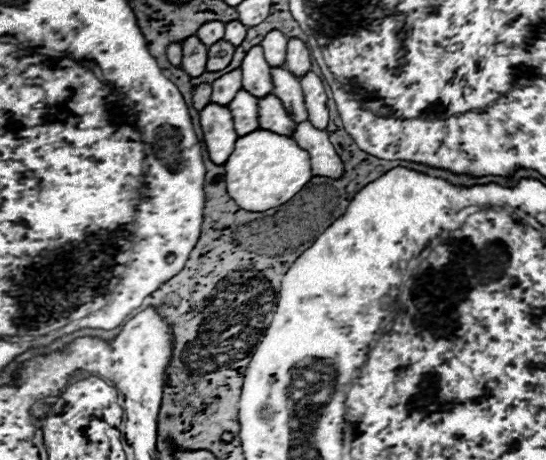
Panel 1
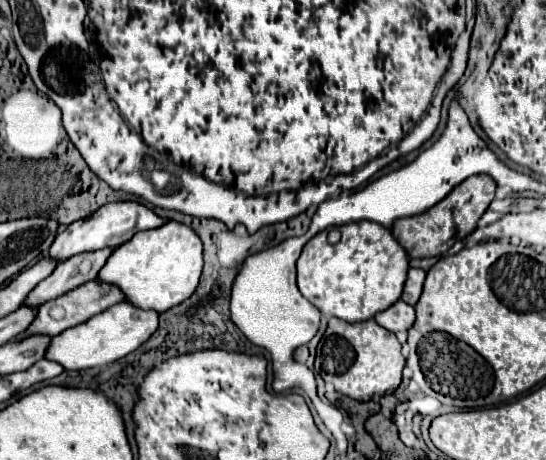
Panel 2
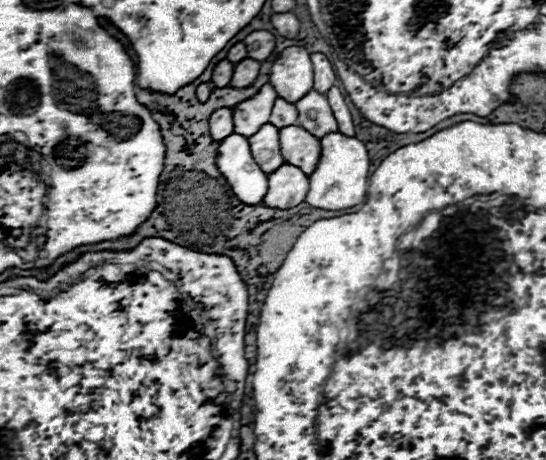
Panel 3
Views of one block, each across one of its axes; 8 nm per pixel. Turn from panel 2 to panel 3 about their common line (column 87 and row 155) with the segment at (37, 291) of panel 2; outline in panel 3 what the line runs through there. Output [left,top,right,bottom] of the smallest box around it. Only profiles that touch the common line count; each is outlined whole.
[250,124,284,174]

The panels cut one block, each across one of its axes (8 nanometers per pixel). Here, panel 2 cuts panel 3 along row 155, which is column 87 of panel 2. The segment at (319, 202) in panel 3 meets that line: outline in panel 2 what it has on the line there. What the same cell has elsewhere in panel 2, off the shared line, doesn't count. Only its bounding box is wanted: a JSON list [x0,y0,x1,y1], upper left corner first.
[46,302,160,370]

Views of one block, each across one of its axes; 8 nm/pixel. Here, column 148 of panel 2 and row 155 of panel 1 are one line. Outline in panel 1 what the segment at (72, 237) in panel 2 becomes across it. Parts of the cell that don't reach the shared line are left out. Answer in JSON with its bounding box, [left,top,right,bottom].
[200,102,238,164]

